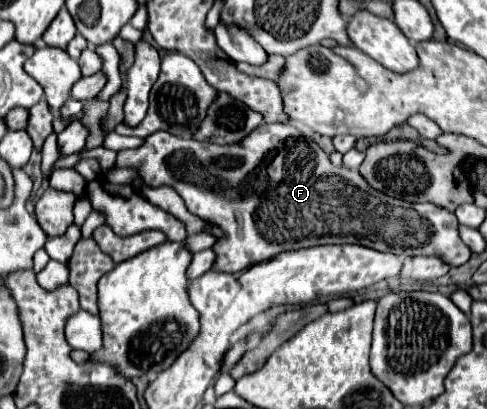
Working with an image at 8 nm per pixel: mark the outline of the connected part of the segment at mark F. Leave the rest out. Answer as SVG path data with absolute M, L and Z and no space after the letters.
M263 124L259 126L255 132L251 132L251 136L247 136L247 140L243 140L243 144L233 144L233 146L217 146L211 142L197 142L197 140L185 140L185 138L177 138L171 136L169 132L155 132L151 136L145 138L145 142L135 148L135 150L123 150L123 160L127 160L129 164L133 164L139 170L139 176L143 180L145 186L151 188L159 188L159 186L171 186L177 190L177 194L183 198L187 210L199 218L203 218L209 224L219 226L221 230L225 230L227 238L219 238L217 244L213 246L215 254L217 254L217 262L215 268L223 270L223 272L239 272L251 264L263 262L263 260L271 260L273 256L277 256L279 252L285 250L299 250L299 248L311 248L311 246L321 246L321 244L361 244L361 246L369 246L381 252L395 252L395 250L405 250L405 254L409 256L437 256L443 262L451 264L451 266L461 266L471 258L471 250L467 248L467 244L463 244L463 240L459 238L457 232L457 218L455 214L435 206L435 204L411 204L405 200L397 200L391 198L375 188L371 188L365 178L357 172L357 170L349 170L345 166L333 166L327 158L327 154L317 146L317 142L309 140L299 128L291 126L291 124Z

